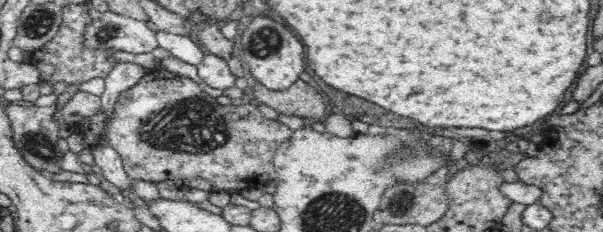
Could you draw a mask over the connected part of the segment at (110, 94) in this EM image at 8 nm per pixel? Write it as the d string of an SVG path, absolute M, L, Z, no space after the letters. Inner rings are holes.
M116 62L110 73L104 77L105 89L101 94L101 109L110 113L114 107L114 101L118 100L120 93L130 89L138 83L146 73L145 67L132 62Z

